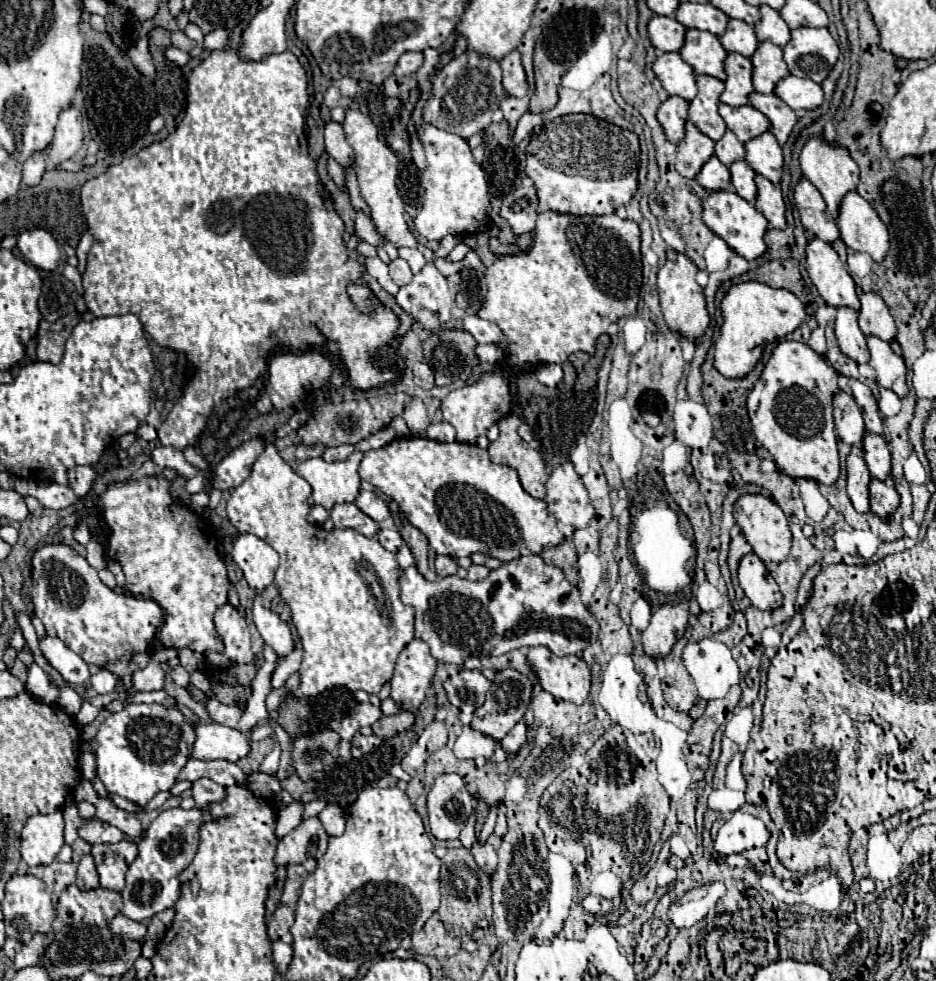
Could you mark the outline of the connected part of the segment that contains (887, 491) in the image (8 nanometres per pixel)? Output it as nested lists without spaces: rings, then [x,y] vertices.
[[[873,477],[869,491],[871,491],[871,511],[877,513],[881,519],[889,519],[889,515],[899,507],[899,493],[895,491],[895,487]]]

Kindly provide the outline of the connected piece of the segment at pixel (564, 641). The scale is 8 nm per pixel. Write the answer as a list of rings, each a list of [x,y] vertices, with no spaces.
[[[539,555],[517,557],[505,561],[499,569],[493,569],[483,581],[459,579],[457,575],[427,581],[417,567],[401,569],[399,573],[401,601],[415,609],[415,637],[425,641],[431,655],[443,663],[461,665],[467,657],[491,657],[503,655],[513,649],[525,647],[547,647],[553,655],[581,655],[599,635],[599,623],[589,607],[583,605],[579,589],[571,585],[563,571],[551,563],[545,563]]]

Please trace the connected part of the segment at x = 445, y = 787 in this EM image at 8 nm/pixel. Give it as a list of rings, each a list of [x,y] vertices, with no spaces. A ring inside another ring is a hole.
[[[439,775],[427,795],[431,833],[437,839],[457,839],[473,811],[473,805],[475,797],[469,795],[459,775]]]

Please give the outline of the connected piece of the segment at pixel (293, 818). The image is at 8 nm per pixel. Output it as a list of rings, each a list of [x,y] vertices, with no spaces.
[[[293,801],[279,809],[279,821],[277,821],[277,837],[287,835],[291,829],[295,829],[303,821],[303,803]]]

